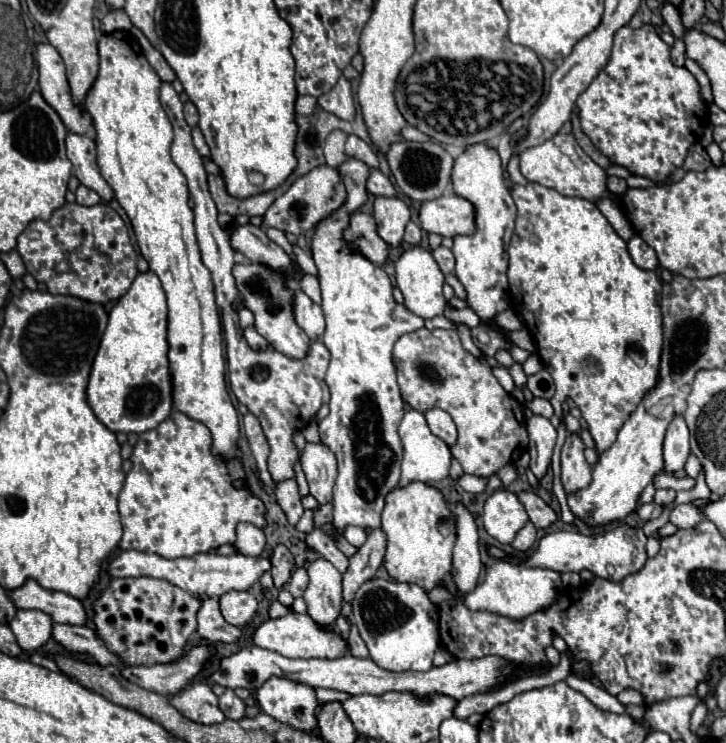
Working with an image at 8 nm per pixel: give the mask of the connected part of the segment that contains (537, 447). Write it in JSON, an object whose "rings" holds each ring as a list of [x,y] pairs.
{"rings":[[[544,416],[528,418],[528,434],[530,434],[530,470],[536,478],[542,478],[550,466],[550,458],[556,444],[556,428]]]}

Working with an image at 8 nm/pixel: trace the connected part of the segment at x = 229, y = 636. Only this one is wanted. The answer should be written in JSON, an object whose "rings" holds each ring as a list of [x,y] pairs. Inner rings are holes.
{"rings":[[[202,596],[202,610],[198,612],[198,634],[210,642],[238,642],[242,630],[228,624],[220,612],[216,600]]]}

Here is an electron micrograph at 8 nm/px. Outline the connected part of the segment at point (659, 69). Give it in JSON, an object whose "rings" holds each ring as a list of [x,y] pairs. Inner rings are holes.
{"rings":[[[644,24],[640,28],[622,26],[614,34],[614,48],[608,64],[578,96],[576,108],[580,110],[578,116],[584,134],[604,156],[610,158],[612,164],[624,166],[632,174],[650,178],[654,182],[666,182],[668,176],[684,164],[688,148],[694,142],[702,140],[708,118],[708,106],[700,96],[700,86],[696,78],[684,66],[680,68],[672,64],[670,46],[654,32],[652,24]]]}

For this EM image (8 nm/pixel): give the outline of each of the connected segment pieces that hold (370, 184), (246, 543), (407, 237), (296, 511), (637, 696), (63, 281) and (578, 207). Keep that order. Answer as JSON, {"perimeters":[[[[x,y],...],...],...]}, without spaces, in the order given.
{"perimeters":[[[[370,168],[368,180],[366,180],[366,188],[368,188],[368,192],[372,192],[374,196],[394,196],[394,194],[396,194],[390,178],[384,176],[378,168]]],[[[238,524],[238,530],[236,530],[238,538],[236,538],[236,548],[240,554],[246,554],[246,556],[260,556],[264,546],[266,546],[266,538],[264,538],[264,532],[256,526],[250,526],[250,524]]],[[[408,222],[408,224],[406,224],[406,232],[404,232],[404,242],[416,246],[416,244],[420,244],[420,238],[422,238],[420,228],[418,228],[414,222]]],[[[286,480],[286,482],[276,484],[276,498],[278,498],[278,504],[282,506],[282,510],[288,518],[288,524],[296,526],[304,514],[296,480]]],[[[632,688],[620,692],[620,694],[618,694],[618,700],[620,700],[624,706],[626,706],[626,704],[638,704],[638,706],[644,706],[644,696],[642,696],[638,690],[632,690]]],[[[100,202],[96,206],[80,206],[80,204],[64,204],[54,210],[50,220],[34,220],[26,226],[26,230],[18,236],[16,252],[22,256],[26,270],[46,286],[52,294],[70,294],[88,302],[110,304],[118,300],[132,286],[138,268],[136,268],[136,252],[132,248],[128,228],[120,214],[112,210],[108,204]]],[[[536,182],[514,186],[512,198],[518,208],[514,236],[508,246],[512,308],[524,318],[526,328],[534,336],[542,366],[554,378],[556,394],[566,394],[578,404],[596,440],[596,452],[602,454],[614,444],[618,430],[642,396],[658,382],[662,352],[658,290],[662,284],[652,270],[642,270],[632,262],[626,242],[614,232],[594,202],[562,196],[554,188]]]]}

